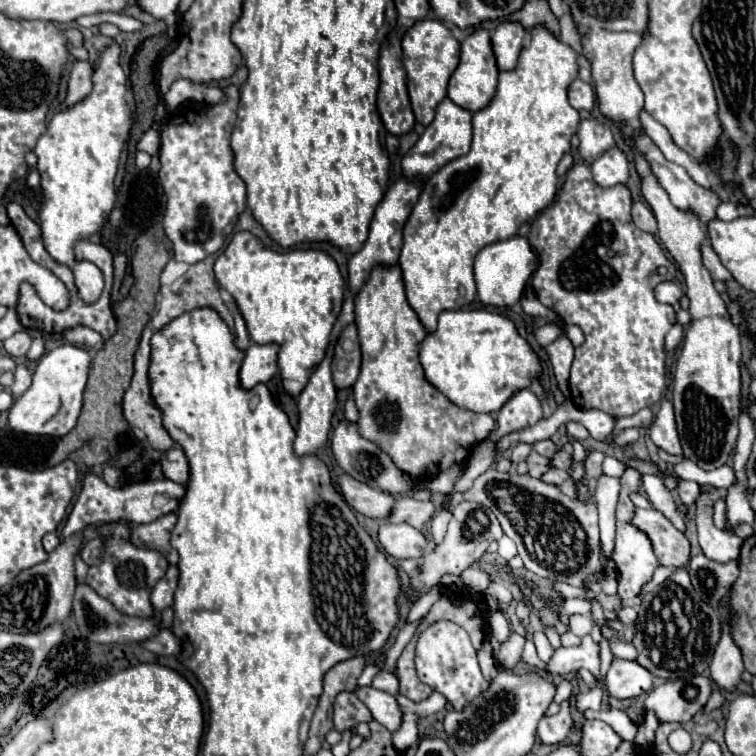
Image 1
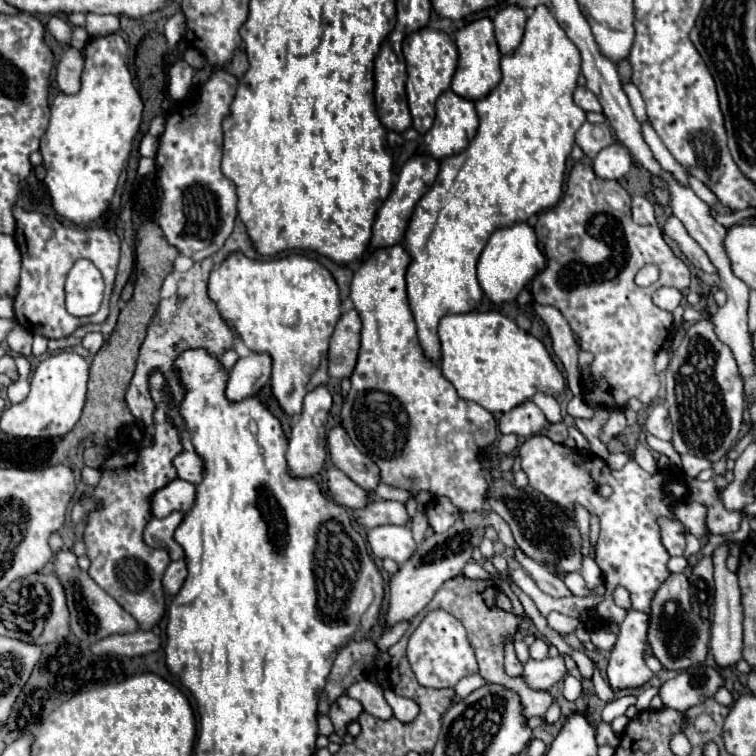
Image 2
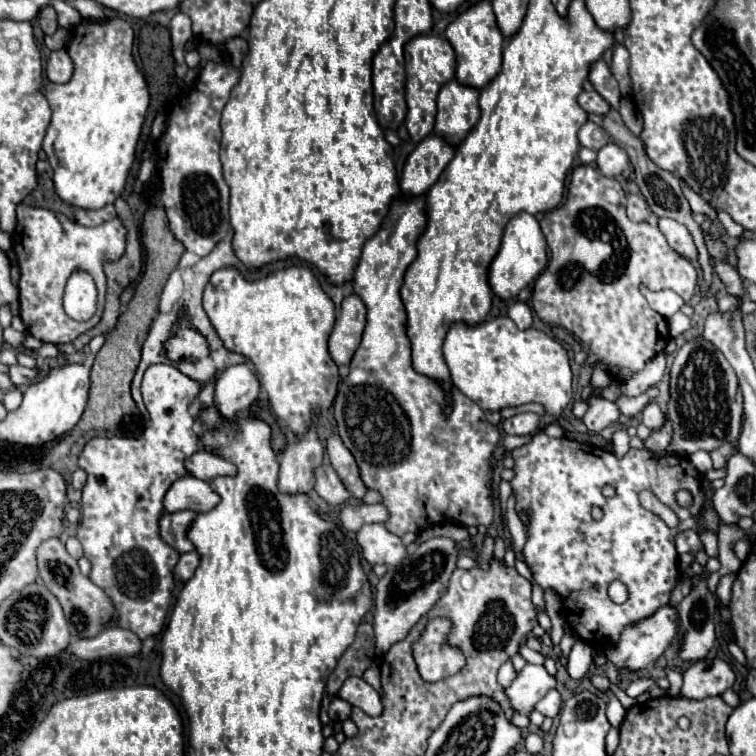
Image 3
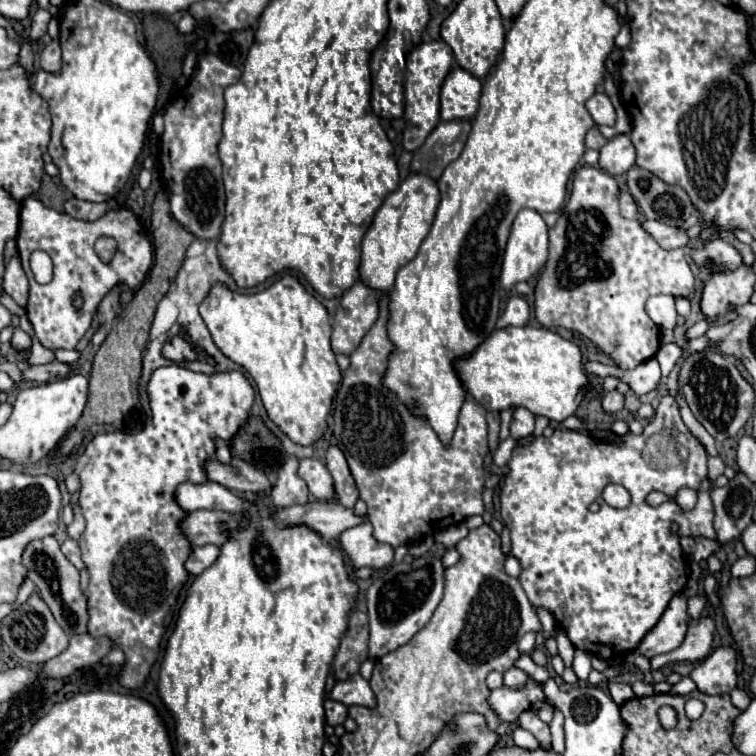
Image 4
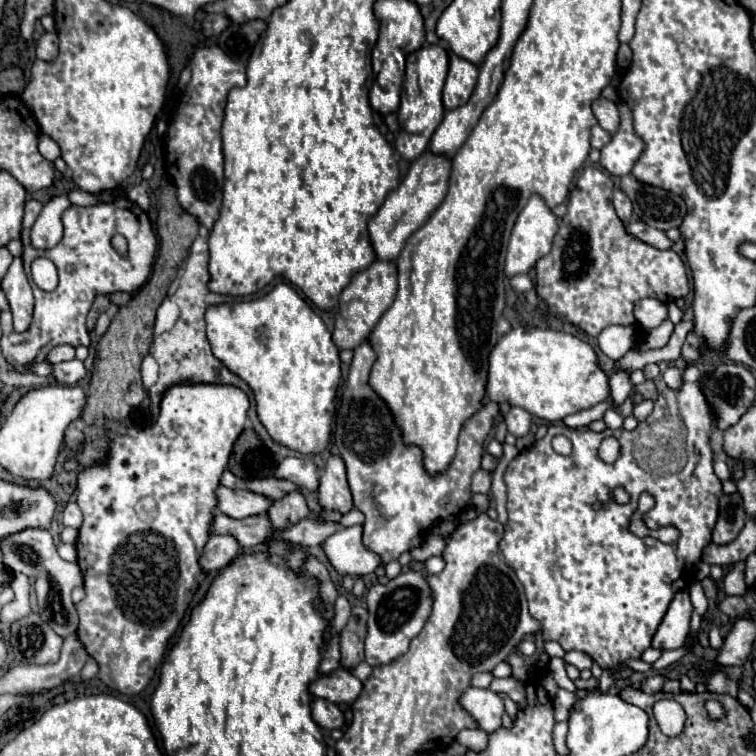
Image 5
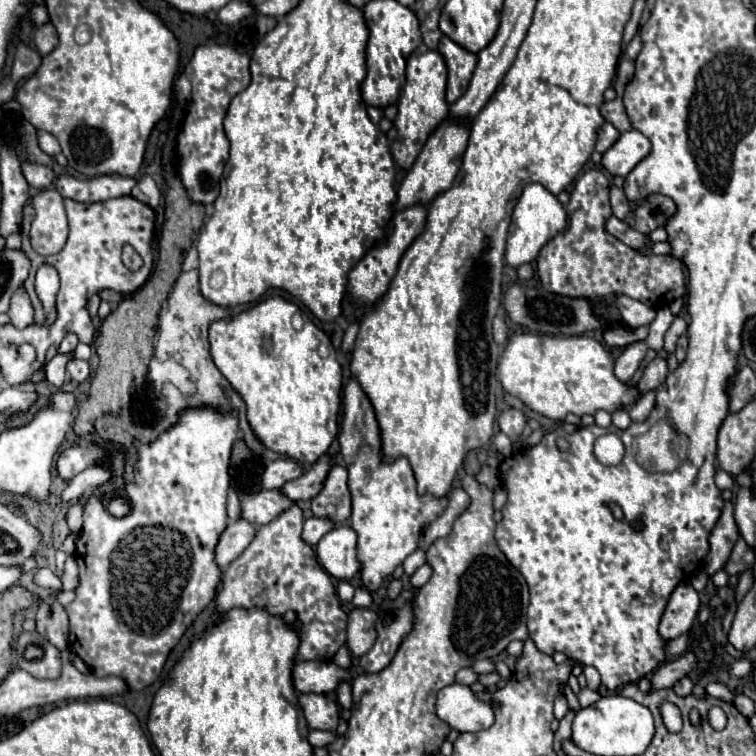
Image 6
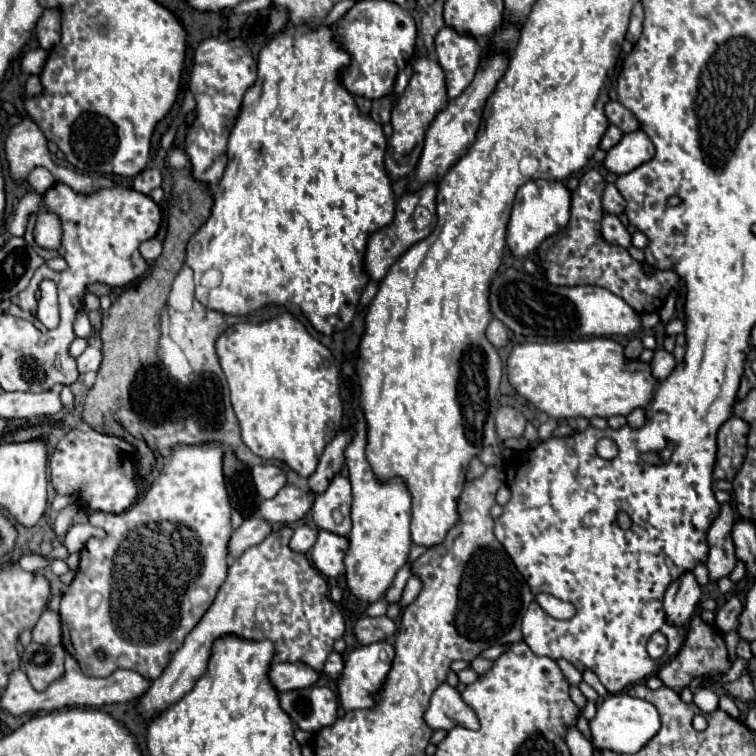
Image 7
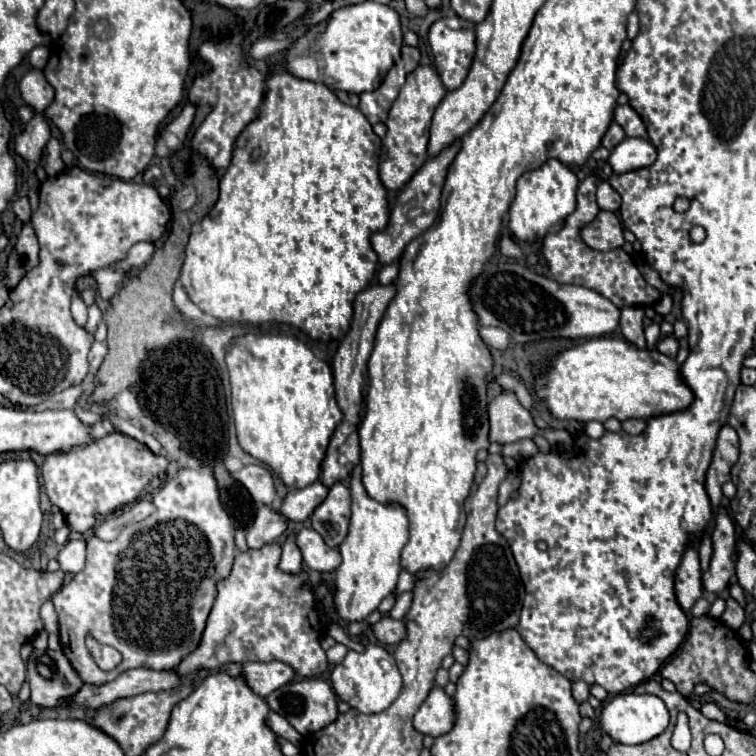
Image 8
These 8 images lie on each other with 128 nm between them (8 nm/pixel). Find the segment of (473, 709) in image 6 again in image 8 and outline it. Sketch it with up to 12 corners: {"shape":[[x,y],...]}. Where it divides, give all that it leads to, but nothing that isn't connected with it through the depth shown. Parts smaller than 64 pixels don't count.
{"shape":[[432,688],[414,728],[442,736],[454,724],[452,698]]}

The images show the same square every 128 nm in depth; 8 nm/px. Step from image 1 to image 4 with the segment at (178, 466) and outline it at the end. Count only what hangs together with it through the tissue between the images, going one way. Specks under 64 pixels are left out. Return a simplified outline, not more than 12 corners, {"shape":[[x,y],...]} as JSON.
{"shape":[[240,458],[206,464],[208,480],[240,494],[272,490],[270,478]]}

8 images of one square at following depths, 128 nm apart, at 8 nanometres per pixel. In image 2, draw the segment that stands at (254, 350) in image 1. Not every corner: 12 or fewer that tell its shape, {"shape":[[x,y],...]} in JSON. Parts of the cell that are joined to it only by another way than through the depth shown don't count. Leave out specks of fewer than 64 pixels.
{"shape":[[252,352],[238,360],[226,398],[256,396],[270,378],[270,356]]}

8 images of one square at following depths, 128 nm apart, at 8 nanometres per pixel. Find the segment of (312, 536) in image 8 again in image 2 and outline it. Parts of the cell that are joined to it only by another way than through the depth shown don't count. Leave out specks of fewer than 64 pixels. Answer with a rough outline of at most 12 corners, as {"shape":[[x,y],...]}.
{"shape":[[376,526],[368,544],[376,558],[402,564],[416,550],[406,526]]}

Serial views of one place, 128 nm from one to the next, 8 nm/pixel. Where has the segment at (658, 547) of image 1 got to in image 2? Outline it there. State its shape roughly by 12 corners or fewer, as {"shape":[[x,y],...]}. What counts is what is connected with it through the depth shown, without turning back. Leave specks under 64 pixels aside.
{"shape":[[660,518],[662,544],[670,556],[684,556],[686,528]]}

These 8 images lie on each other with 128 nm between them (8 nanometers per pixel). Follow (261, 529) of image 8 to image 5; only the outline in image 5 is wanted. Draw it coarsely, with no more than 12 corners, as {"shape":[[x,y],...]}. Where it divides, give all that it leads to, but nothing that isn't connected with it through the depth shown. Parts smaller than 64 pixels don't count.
{"shape":[[212,534],[200,566],[222,570],[240,544],[230,534]]}

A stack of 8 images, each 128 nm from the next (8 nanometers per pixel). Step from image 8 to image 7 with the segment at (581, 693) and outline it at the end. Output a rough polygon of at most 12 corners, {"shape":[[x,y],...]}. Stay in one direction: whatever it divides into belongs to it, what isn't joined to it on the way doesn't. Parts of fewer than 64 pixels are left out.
{"shape":[[558,660],[566,680],[572,686],[582,682],[580,674],[572,664],[566,660]]}

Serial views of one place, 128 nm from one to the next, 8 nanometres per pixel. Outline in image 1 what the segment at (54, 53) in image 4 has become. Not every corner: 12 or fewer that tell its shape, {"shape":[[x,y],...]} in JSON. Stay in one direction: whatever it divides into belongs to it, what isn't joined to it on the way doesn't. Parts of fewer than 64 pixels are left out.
{"shape":[[74,60],[66,104],[72,106],[92,90],[92,66]]}

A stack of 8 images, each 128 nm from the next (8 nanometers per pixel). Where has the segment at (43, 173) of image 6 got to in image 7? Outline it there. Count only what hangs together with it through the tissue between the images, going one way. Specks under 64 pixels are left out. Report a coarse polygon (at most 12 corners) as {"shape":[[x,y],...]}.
{"shape":[[34,168],[28,174],[28,184],[44,194],[54,176],[48,168]]}

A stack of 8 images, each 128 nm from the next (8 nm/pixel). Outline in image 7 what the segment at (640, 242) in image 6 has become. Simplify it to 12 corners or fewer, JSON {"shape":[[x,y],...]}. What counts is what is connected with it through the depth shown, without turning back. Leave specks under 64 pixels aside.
{"shape":[[604,214],[600,234],[608,244],[628,248],[628,230],[614,214]]}

